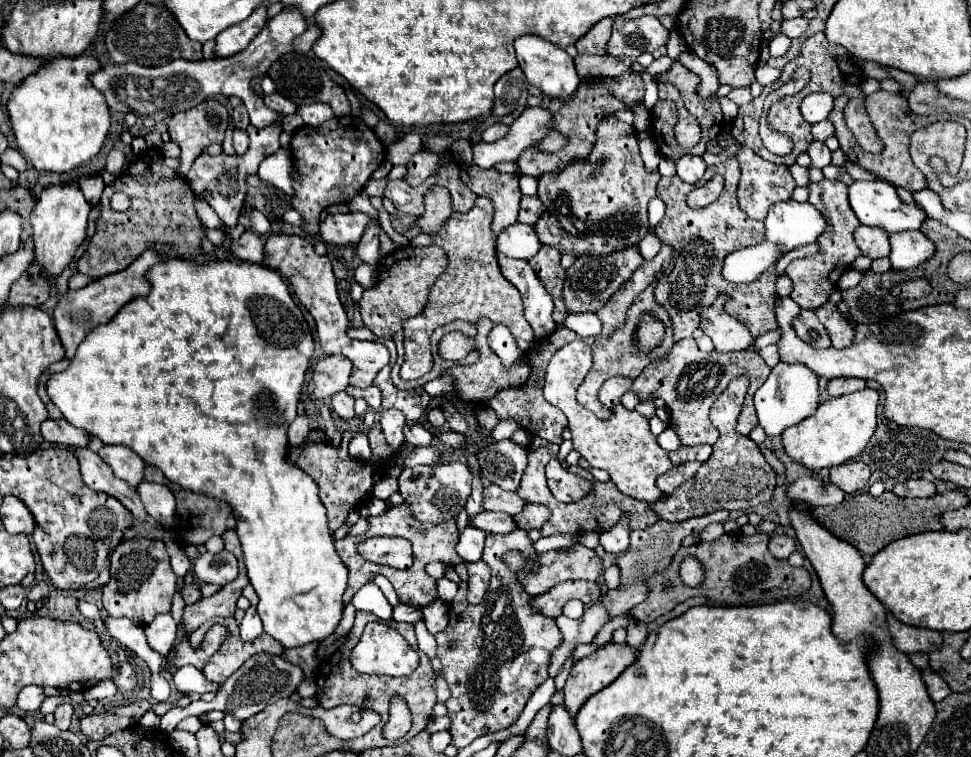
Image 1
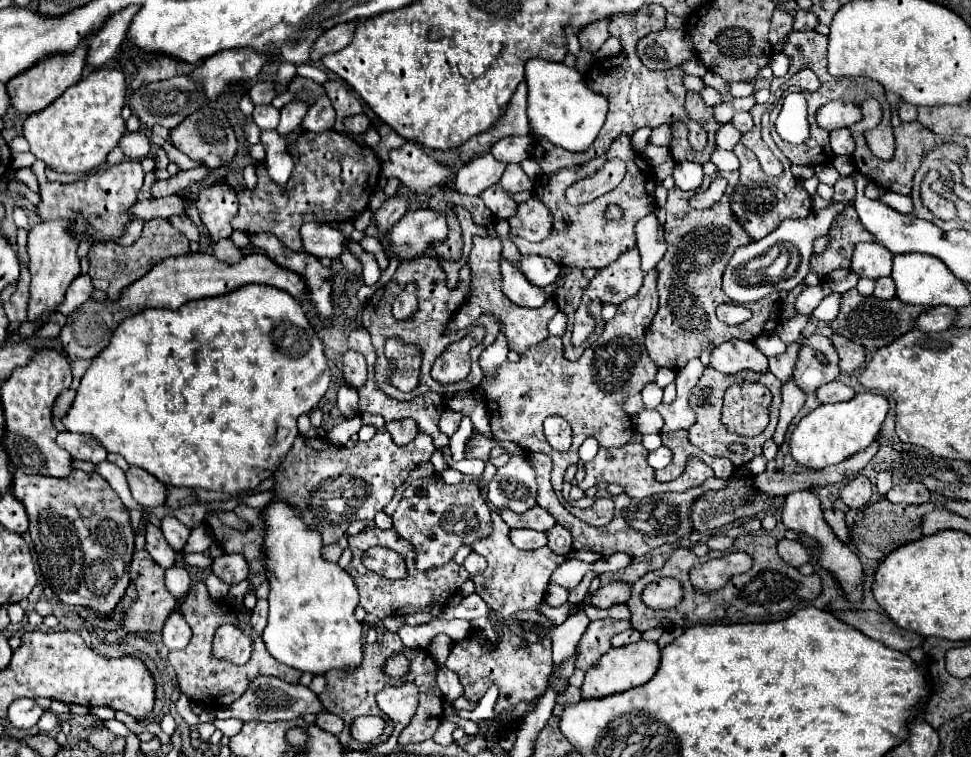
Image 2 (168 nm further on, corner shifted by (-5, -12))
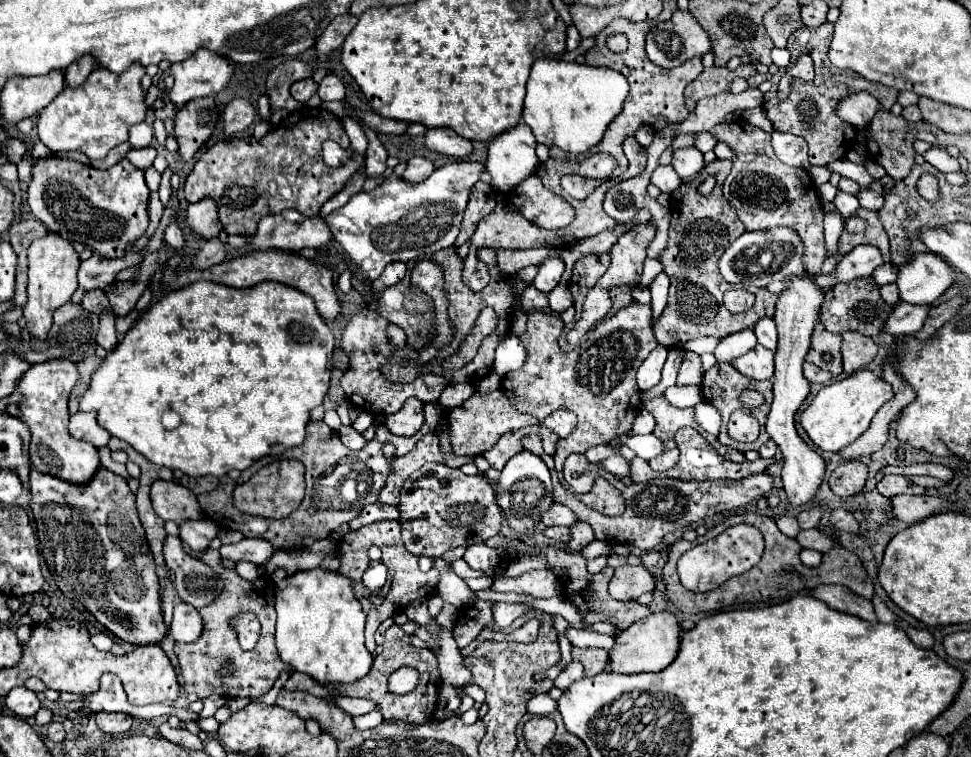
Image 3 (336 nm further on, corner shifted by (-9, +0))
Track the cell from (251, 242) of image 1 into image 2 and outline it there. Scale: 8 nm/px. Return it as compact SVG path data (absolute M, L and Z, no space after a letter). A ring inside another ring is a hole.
M224 239L224 241L218 241L216 245L214 245L214 253L212 253L216 259L220 259L222 263L228 263L228 265L232 265L232 263L236 263L236 261L240 261L242 259L242 251L230 241L230 239Z

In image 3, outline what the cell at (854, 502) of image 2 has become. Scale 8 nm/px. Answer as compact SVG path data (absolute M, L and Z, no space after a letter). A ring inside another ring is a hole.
M862 461L842 463L830 477L830 489L840 497L856 495L864 489L868 479L868 467Z

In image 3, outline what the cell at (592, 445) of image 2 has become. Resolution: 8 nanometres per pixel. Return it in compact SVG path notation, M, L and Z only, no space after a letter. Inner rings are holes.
M620 435L620 441L646 461L664 453L664 443L654 435L634 435L634 437Z

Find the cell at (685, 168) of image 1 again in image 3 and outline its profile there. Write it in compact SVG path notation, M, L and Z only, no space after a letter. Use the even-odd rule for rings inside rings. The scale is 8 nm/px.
M696 147L676 149L674 151L674 159L672 159L672 167L676 169L676 173L682 179L692 177L692 175L696 175L696 173L702 171L702 167L704 167L704 155Z

